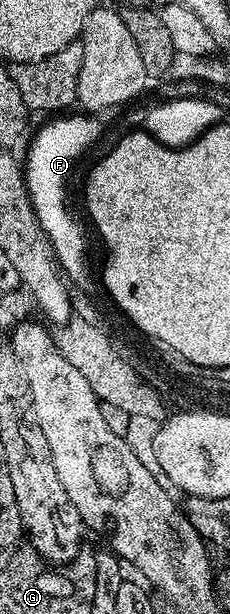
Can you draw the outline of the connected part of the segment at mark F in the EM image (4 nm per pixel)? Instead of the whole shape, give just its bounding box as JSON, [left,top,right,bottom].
[24,106,128,289]

